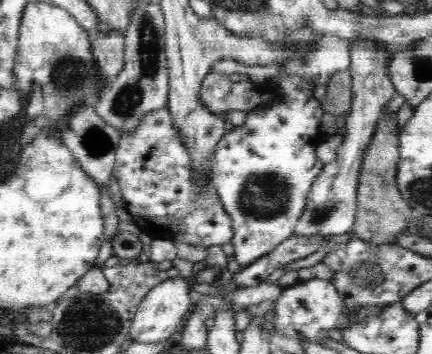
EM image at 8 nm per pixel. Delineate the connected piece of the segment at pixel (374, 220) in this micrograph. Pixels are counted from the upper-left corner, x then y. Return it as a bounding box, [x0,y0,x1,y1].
[351,115,416,245]

